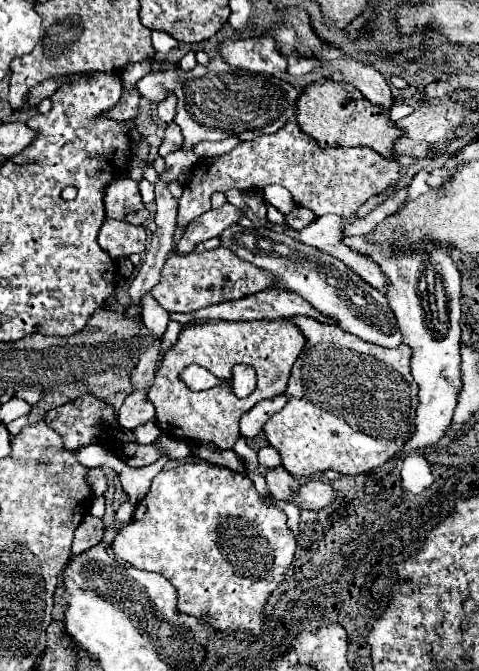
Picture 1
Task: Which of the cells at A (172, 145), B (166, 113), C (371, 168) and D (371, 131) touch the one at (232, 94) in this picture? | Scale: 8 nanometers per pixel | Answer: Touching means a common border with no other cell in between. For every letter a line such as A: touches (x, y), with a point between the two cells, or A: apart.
A: touches (181, 135)
B: touches (166, 93)
C: touches (268, 134)
D: touches (296, 105)

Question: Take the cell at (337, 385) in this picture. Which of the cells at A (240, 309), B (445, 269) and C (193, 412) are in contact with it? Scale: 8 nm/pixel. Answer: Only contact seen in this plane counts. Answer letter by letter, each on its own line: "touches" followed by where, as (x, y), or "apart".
A: touches (312, 317)
B: touches (417, 393)
C: touches (299, 352)

